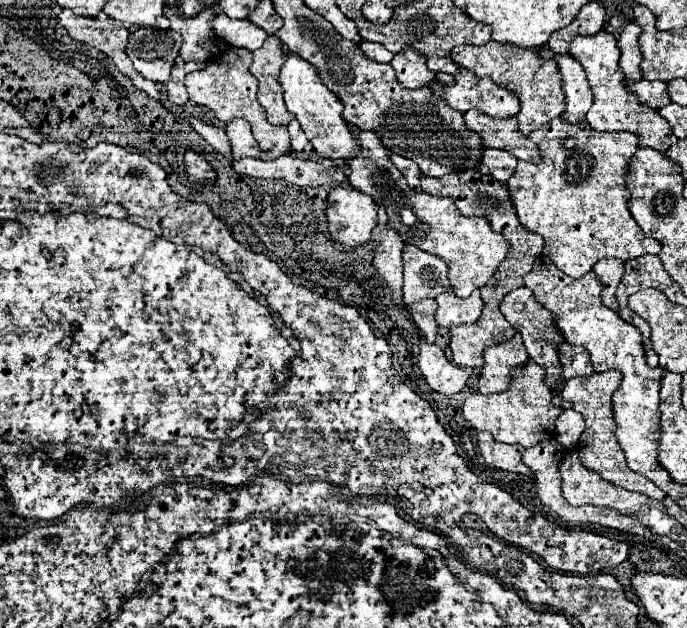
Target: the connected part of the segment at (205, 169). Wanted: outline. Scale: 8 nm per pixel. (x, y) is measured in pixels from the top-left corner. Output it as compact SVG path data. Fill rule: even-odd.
M187 150L185 154L185 170L189 180L193 182L205 182L205 180L215 180L215 170L211 168L211 164L205 160L205 156L201 152L195 150Z

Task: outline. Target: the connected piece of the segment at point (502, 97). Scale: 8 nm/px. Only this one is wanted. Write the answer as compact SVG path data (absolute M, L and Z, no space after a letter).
M461 68L461 74L455 76L455 80L457 82L453 86L441 86L437 80L433 80L429 88L459 112L477 108L493 118L507 118L519 112L517 96L497 86L489 78L477 78L467 68Z

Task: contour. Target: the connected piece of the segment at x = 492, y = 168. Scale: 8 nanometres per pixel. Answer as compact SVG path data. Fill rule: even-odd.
M485 148L481 164L491 172L491 176L499 182L507 182L509 176L513 176L513 170L517 166L517 158L505 150L497 148Z

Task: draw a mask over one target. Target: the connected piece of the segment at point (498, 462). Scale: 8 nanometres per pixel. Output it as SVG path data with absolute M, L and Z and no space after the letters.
M477 432L479 450L487 462L487 466L509 470L515 474L527 474L529 468L522 462L523 446L511 446L511 444L499 444L491 438L489 432Z

